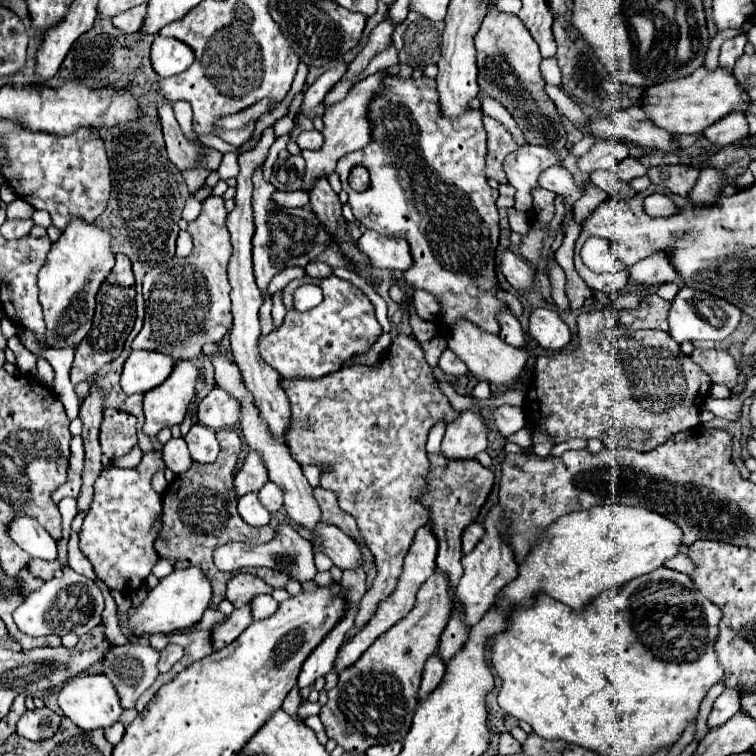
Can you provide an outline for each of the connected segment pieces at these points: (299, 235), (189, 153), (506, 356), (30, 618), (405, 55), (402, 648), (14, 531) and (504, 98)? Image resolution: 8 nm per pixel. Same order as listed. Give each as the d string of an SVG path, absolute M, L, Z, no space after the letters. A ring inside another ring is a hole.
M262 165L260 169L256 169L256 173L252 175L254 181L254 223L256 223L256 233L254 233L254 277L256 277L256 285L262 291L264 303L260 307L260 325L262 325L262 335L268 335L274 325L272 325L272 295L268 293L268 283L270 279L282 271L284 267L290 265L298 265L298 267L306 267L310 261L316 261L316 257L332 243L330 235L326 233L326 229L320 225L320 221L316 219L316 215L310 209L298 207L298 209L282 209L274 203L270 203L272 197L272 185L268 181L264 181L262 177Z
M158 101L158 117L162 123L162 135L168 151L168 159L182 171L188 167L200 167L200 147L196 143L190 143L174 117L172 103L170 101Z
M464 319L452 323L452 329L448 329L448 333L446 333L446 341L448 341L448 349L452 349L452 353L456 353L466 363L466 367L472 375L482 377L498 387L508 387L508 385L512 385L512 381L518 381L520 371L530 357L530 349L524 349L524 347L516 349L516 347L504 343L498 335L484 333L478 325L472 325Z
M60 539L58 543L58 561L62 563L62 577L54 577L46 581L40 589L28 593L20 607L14 611L14 621L18 629L26 635L32 637L42 637L42 635L66 635L66 633L76 633L84 635L96 625L100 625L100 613L104 609L104 599L100 589L86 577L74 573L68 565L68 547L66 539Z
M410 11L406 21L396 27L392 41L398 49L400 63L430 65L440 59L444 23L434 23L424 15Z
M436 571L418 589L414 609L392 629L382 633L356 663L340 671L338 685L328 691L328 703L320 711L328 739L334 739L348 753L364 753L372 745L404 741L418 703L424 663L438 647L440 633L450 615L450 581L444 573Z
M20 515L8 523L8 535L22 547L30 557L52 561L56 559L56 541L46 533L46 529L32 517Z
M492 11L488 17L484 17L474 41L478 51L478 87L508 109L528 143L548 145L548 149L556 151L564 149L566 131L560 123L560 115L554 103L544 91L546 81L540 73L542 55L528 29L520 25L520 19L516 15Z

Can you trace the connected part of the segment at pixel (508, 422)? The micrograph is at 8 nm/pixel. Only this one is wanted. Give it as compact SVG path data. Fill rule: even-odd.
M502 405L492 413L492 421L498 427L498 431L508 437L516 431L520 431L526 425L526 415L520 407L510 407L510 405Z

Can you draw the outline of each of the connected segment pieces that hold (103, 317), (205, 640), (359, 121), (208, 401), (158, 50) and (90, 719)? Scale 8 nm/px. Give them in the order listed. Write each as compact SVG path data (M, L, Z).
M116 255L116 265L104 285L100 287L100 293L96 297L96 315L92 321L92 329L88 337L76 347L76 357L70 369L70 381L76 385L80 381L86 381L94 377L104 365L114 361L124 347L126 337L130 335L134 321L136 321L136 293L134 293L134 275L132 265L126 255Z
M194 631L194 633L178 635L176 643L182 645L182 649L184 649L184 657L172 667L170 673L158 675L158 679L154 681L154 685L152 685L150 689L146 689L146 693L138 699L138 703L136 703L136 711L142 711L142 709L148 705L148 701L158 693L158 689L160 689L162 685L170 683L180 671L188 669L190 663L194 663L194 661L198 661L198 659L202 659L202 657L206 657L206 655L210 655L210 653L214 651L214 649L212 649L212 639L210 639L210 631Z
M380 71L376 75L366 77L364 81L356 83L352 87L352 93L348 93L348 97L344 97L344 101L340 101L340 105L330 105L324 115L324 145L316 151L302 151L302 157L306 161L306 173L304 173L304 183L302 183L302 191L310 193L316 179L320 177L328 177L330 173L334 173L334 167L338 163L340 157L364 149L370 143L370 121L368 121L368 103L372 101L372 97L382 89L382 75L388 71Z
M216 387L204 399L200 399L196 409L196 419L198 423L218 431L230 425L238 425L238 413L240 413L240 403L226 391Z
M156 35L150 59L152 59L152 69L160 77L172 77L186 71L192 65L194 53L188 45L184 45L178 39Z
M76 675L72 677L58 695L58 707L62 709L64 717L68 717L74 725L84 731L104 729L118 721L122 715L122 705L114 685L108 681L106 675Z

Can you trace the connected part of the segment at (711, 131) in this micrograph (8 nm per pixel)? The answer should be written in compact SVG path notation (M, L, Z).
M732 113L704 131L704 137L708 137L708 143L712 145L732 145L740 139L746 139L748 135L750 135L748 121L746 115L742 113Z

